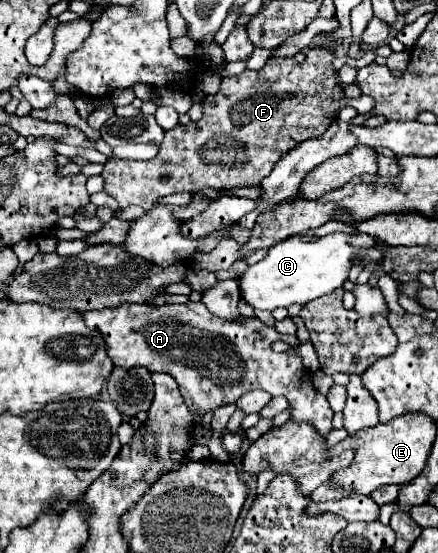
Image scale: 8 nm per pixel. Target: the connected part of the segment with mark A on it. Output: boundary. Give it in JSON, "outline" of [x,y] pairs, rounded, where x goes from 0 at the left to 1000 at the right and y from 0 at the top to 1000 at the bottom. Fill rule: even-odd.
{"outline":[[[422,546],[422,550],[372,550],[372,553],[340,553],[340,550],[276,550],[267,557],[235,557],[235,561],[203,561],[185,568],[194,586],[221,600],[235,604],[244,644],[253,655],[272,665],[304,665],[326,662],[340,673],[381,673],[390,676],[413,705],[413,716],[427,731],[427,738],[463,752],[482,741],[495,741],[514,731],[537,731],[555,712],[573,705],[605,705],[623,716],[642,712],[655,720],[664,738],[664,759],[674,763],[701,763],[710,767],[737,792],[751,785],[760,741],[747,727],[747,720],[719,705],[710,691],[705,669],[696,669],[687,644],[683,644],[683,615],[678,608],[651,608],[637,604],[628,593],[605,590],[591,575],[559,575],[559,582],[523,582],[509,575],[486,571],[463,546]],[[628,615],[655,618],[664,629],[660,637],[628,640],[619,633],[619,622]]]}

